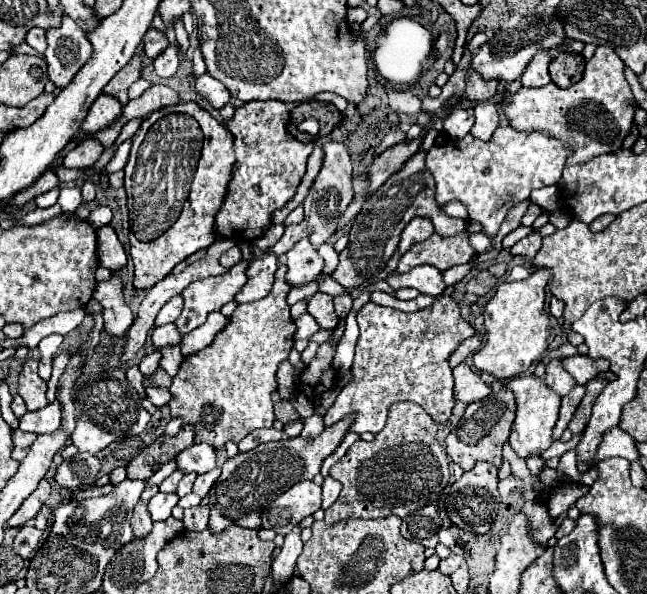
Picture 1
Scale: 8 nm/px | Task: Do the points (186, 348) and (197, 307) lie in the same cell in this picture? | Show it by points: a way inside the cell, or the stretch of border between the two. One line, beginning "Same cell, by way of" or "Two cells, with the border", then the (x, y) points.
Two cells, with the border (182, 336), (189, 333), (189, 331), (193, 331), (199, 325), (203, 325), (209, 313), (220, 312)

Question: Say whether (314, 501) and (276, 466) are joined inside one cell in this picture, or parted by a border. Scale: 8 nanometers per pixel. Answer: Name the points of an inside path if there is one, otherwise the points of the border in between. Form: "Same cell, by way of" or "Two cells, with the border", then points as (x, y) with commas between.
Two cells, with the border (262, 527), (262, 514), (277, 499), (278, 495), (282, 495), (299, 481), (313, 480)

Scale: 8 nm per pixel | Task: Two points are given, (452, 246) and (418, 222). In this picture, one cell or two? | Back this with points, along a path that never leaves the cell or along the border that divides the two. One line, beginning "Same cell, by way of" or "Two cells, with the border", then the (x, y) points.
Two cells, with the border (402, 256), (413, 245), (429, 239), (434, 232)

